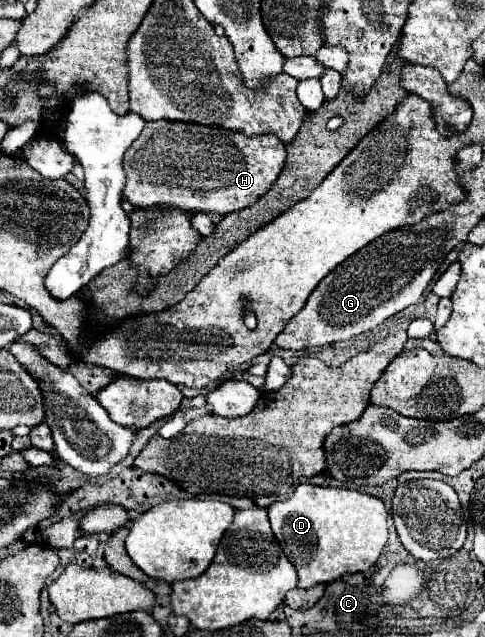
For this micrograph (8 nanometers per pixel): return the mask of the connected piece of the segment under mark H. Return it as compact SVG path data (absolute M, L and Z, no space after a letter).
M157 120L147 122L145 130L125 152L125 172L127 184L123 198L133 206L173 206L183 212L207 212L207 214L229 214L241 210L241 206L253 204L263 196L269 186L279 176L285 164L285 144L275 134L261 134L257 138L247 138L231 130L221 130L219 126L203 126L191 122Z

